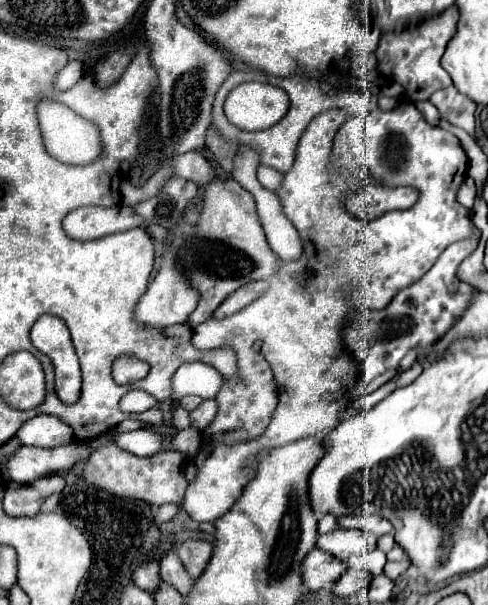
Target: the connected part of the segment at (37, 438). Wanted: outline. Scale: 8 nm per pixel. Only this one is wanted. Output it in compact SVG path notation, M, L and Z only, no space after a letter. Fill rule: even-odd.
M40 414L30 418L20 426L16 436L20 444L38 446L38 448L58 448L74 440L72 428L66 422L62 422L58 416L50 414Z

